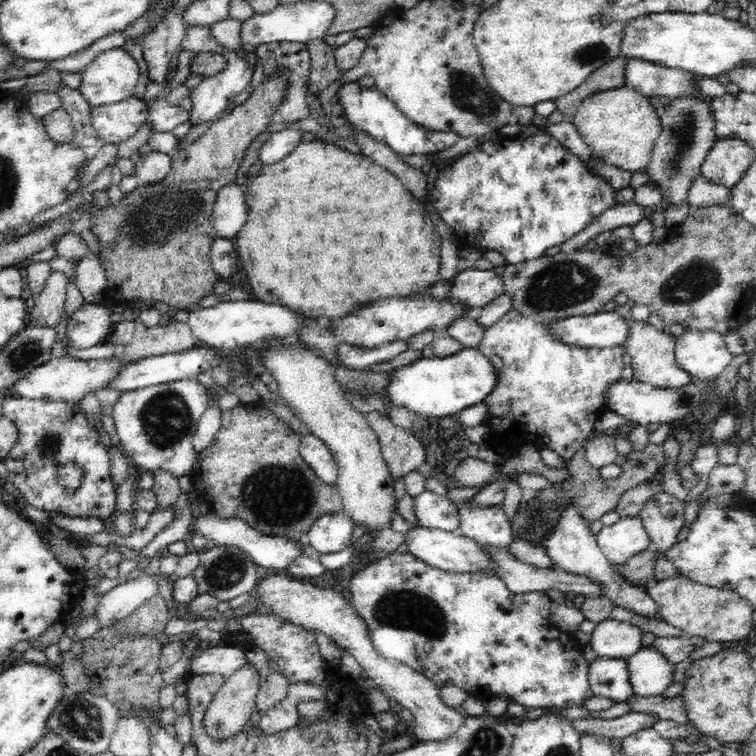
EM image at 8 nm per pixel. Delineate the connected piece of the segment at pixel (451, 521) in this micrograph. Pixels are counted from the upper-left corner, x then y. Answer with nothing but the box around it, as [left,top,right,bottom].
[413,490,459,532]

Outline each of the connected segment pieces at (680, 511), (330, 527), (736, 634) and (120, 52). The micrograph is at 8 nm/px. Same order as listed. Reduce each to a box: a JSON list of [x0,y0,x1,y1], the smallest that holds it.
[[640,490,684,555],[308,513,354,553],[647,577,754,642],[78,48,140,109]]

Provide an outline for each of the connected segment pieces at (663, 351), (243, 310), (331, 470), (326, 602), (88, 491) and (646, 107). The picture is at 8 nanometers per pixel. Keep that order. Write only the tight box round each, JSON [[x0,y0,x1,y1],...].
[[624,319,692,387],[187,299,309,351],[299,433,338,484],[258,571,466,741],[2,394,116,520],[572,87,663,173]]

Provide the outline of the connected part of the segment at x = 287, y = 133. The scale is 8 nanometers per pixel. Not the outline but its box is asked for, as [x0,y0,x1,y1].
[258,129,302,166]

